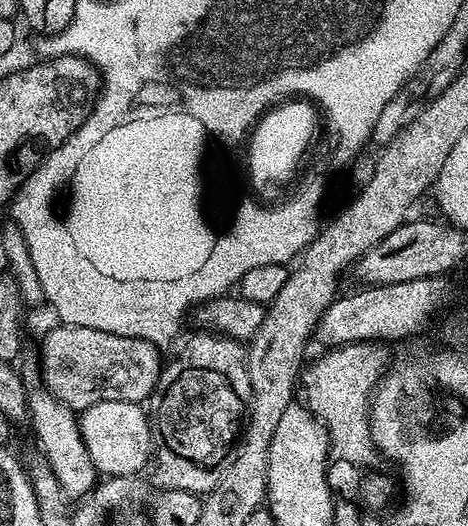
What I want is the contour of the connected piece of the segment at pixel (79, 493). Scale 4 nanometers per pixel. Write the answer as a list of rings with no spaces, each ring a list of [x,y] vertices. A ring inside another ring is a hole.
[[[23,360],[20,365],[20,374],[23,385],[26,388],[26,408],[28,420],[38,436],[38,445],[42,448],[45,464],[49,466],[59,481],[59,487],[67,498],[81,499],[90,493],[99,480],[100,474],[92,463],[92,457],[88,455],[88,447],[84,447],[82,438],[82,426],[75,410],[70,409],[60,399],[56,399],[46,390],[42,383],[42,374],[37,360]]]

